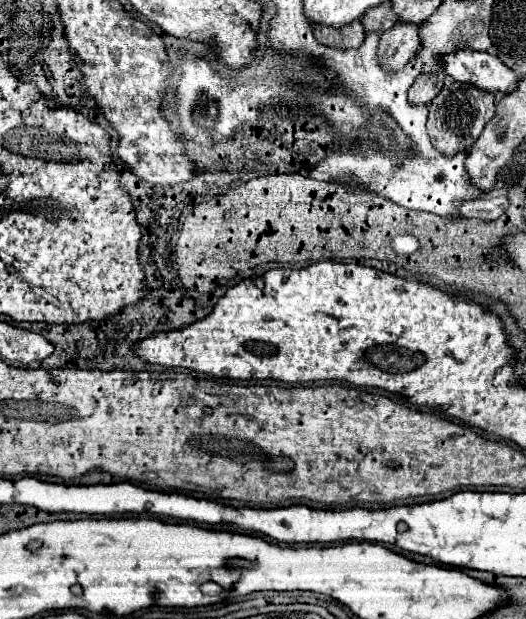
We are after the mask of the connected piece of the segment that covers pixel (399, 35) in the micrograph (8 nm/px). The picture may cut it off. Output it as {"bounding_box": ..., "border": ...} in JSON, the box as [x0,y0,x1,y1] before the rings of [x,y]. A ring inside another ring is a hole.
{"bounding_box":[377,24,419,70],"border":[[[399,24],[385,30],[379,40],[377,58],[383,70],[401,70],[419,50],[419,36],[417,26],[413,24]]]}

